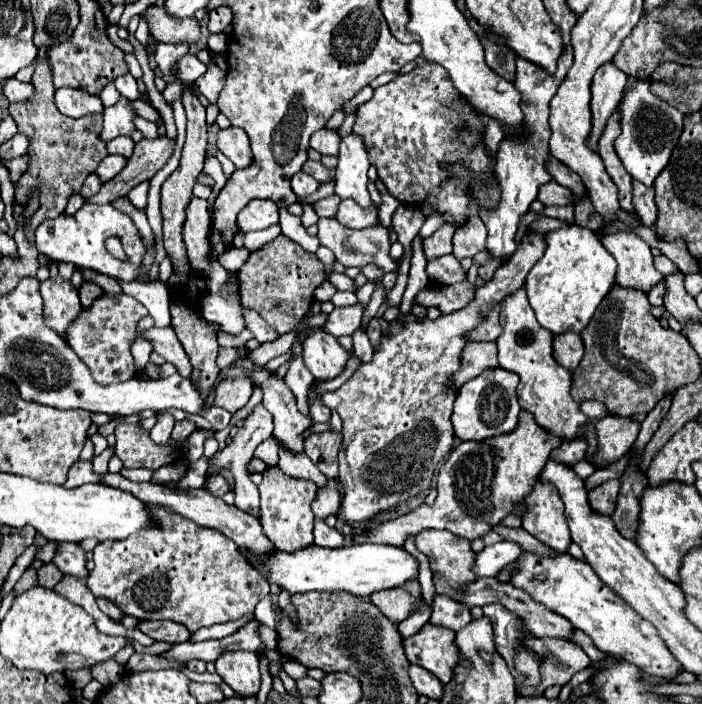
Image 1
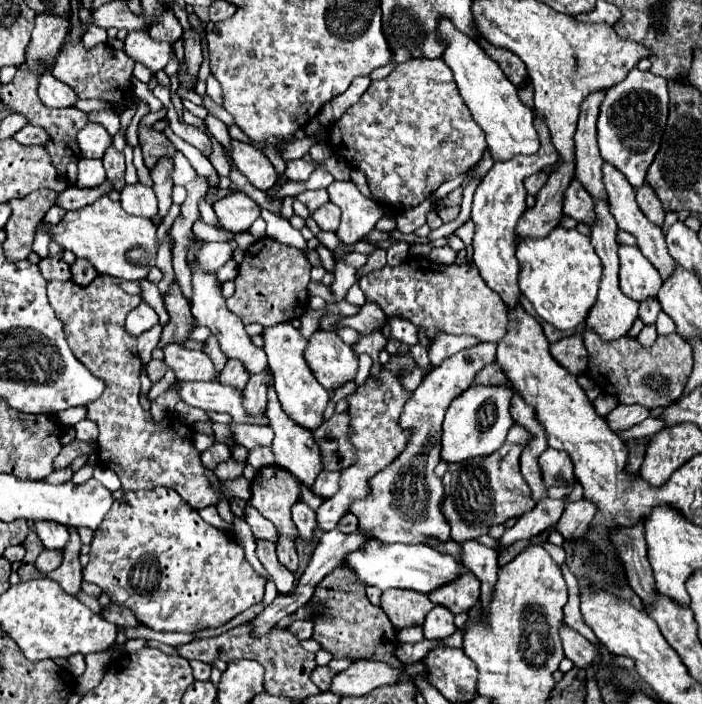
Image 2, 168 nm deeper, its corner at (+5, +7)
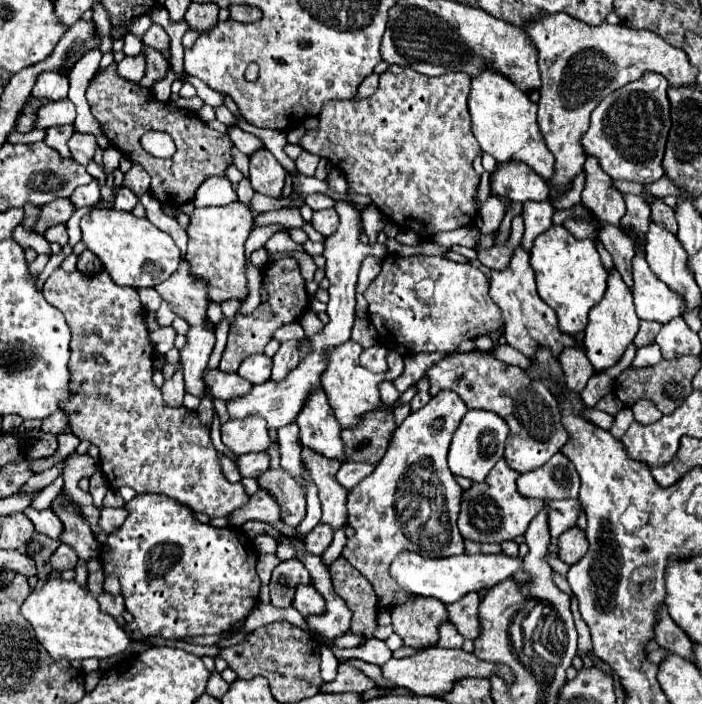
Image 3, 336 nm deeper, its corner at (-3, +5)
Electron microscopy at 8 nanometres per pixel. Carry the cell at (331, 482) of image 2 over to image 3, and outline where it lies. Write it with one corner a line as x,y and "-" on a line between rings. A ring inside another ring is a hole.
345,461
337,473
337,483
341,487
345,487
347,491
351,491
351,487
355,487
361,479
365,479
375,467
369,463
355,463
355,461

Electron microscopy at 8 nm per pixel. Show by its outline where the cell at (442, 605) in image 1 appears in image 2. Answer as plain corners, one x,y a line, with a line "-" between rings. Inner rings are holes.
435,605
431,609
431,613
427,613
425,623
423,623
423,635
425,639
445,639
449,635
453,635
457,629
453,625
453,613
447,613
447,609
443,609
441,605

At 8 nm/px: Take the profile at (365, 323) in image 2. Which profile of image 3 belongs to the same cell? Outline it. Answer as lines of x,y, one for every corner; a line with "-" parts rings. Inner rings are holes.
311,309
303,313
303,317
299,319
299,323
303,325
303,329
305,329
305,335
307,335
307,337
317,335
317,331
321,331
321,329
323,329
323,323
319,321
319,317
317,317

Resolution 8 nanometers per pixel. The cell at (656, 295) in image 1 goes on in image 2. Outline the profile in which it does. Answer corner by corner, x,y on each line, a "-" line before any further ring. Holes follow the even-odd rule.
657,299
643,301
643,305
639,307
639,319
643,321
643,325
653,325
657,321
659,311
661,311
661,305

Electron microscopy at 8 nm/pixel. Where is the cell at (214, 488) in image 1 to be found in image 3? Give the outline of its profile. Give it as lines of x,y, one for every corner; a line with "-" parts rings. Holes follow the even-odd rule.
247,453
237,457
237,469
241,477
259,477
269,469
269,457
265,453

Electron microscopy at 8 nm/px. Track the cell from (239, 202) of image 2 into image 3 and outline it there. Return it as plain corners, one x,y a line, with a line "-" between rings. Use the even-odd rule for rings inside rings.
233,201
223,207
201,207
191,215
191,223
187,227
189,249
185,259
191,263
191,271
197,277
207,279
209,283
209,299
225,301
225,299
245,299
247,297
247,279
245,279
245,241
255,227
255,217
251,207
241,201

